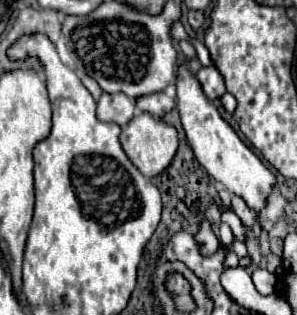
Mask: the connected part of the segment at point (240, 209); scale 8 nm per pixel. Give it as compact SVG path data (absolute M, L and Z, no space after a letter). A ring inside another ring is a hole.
M233 196L231 208L233 208L235 214L241 218L241 222L245 224L245 228L251 228L253 220L255 220L255 212L245 204L245 200L241 200L241 196Z

